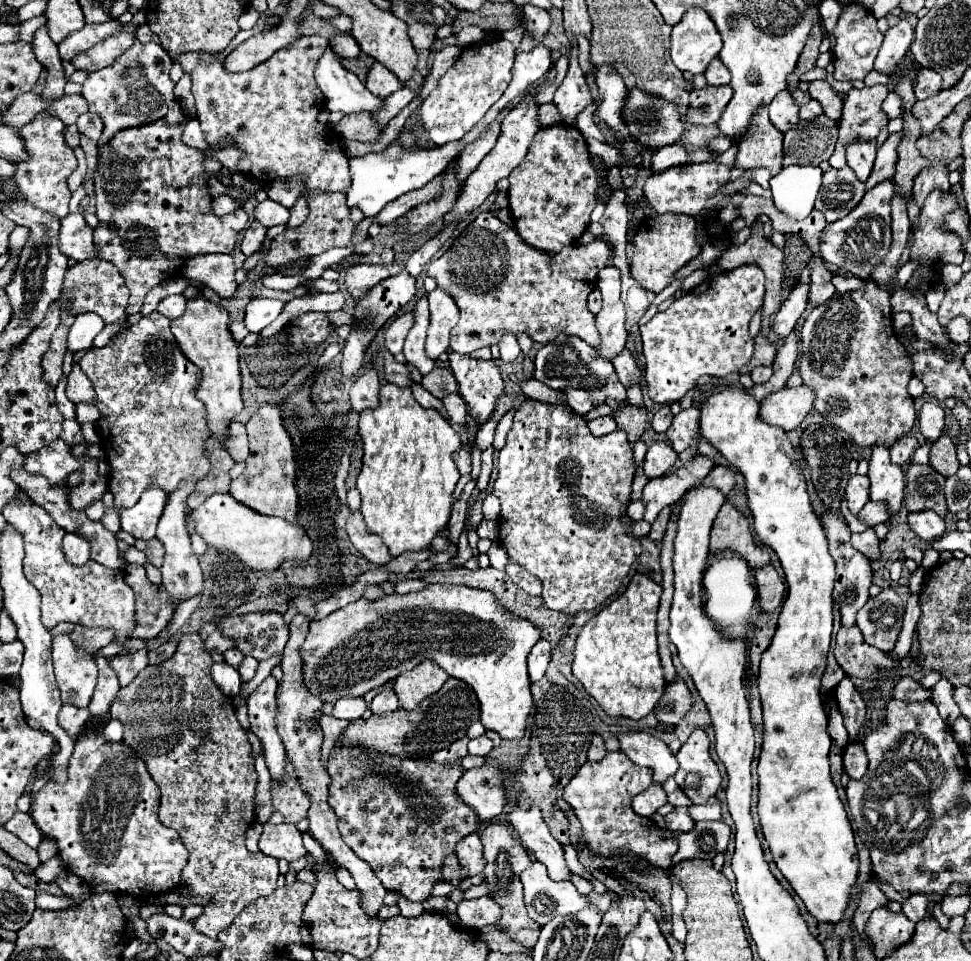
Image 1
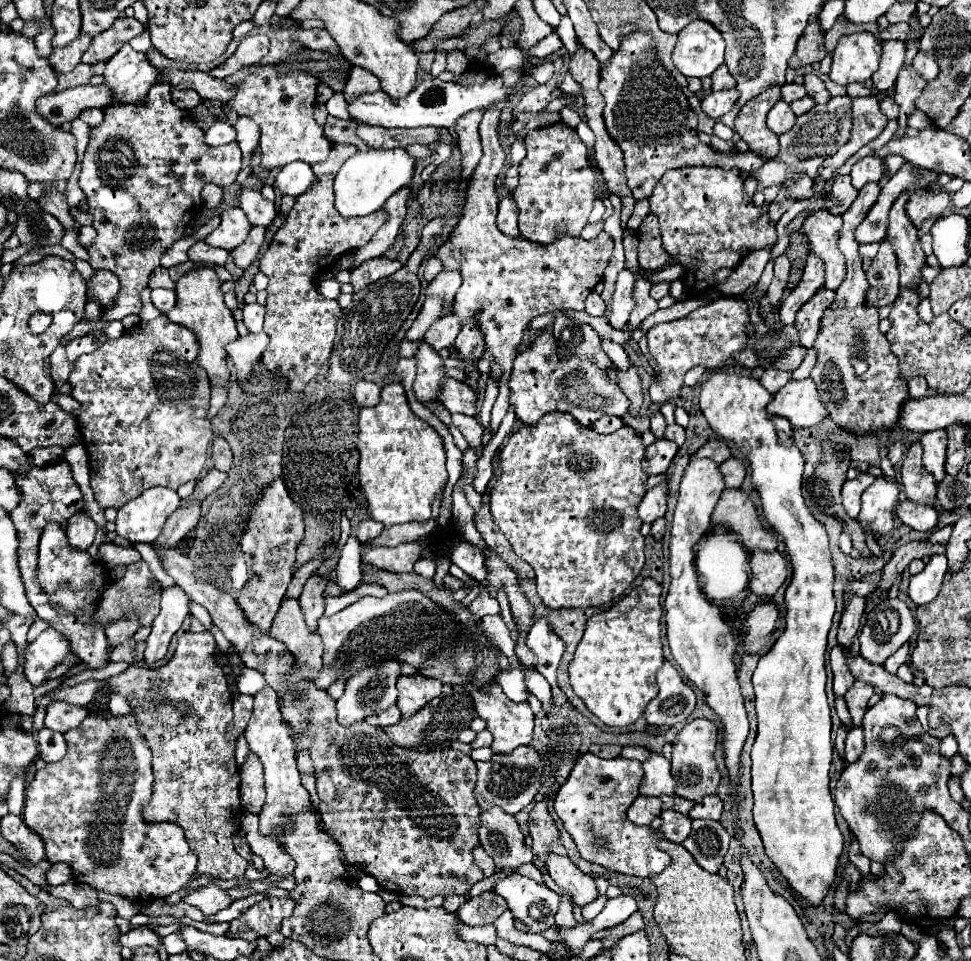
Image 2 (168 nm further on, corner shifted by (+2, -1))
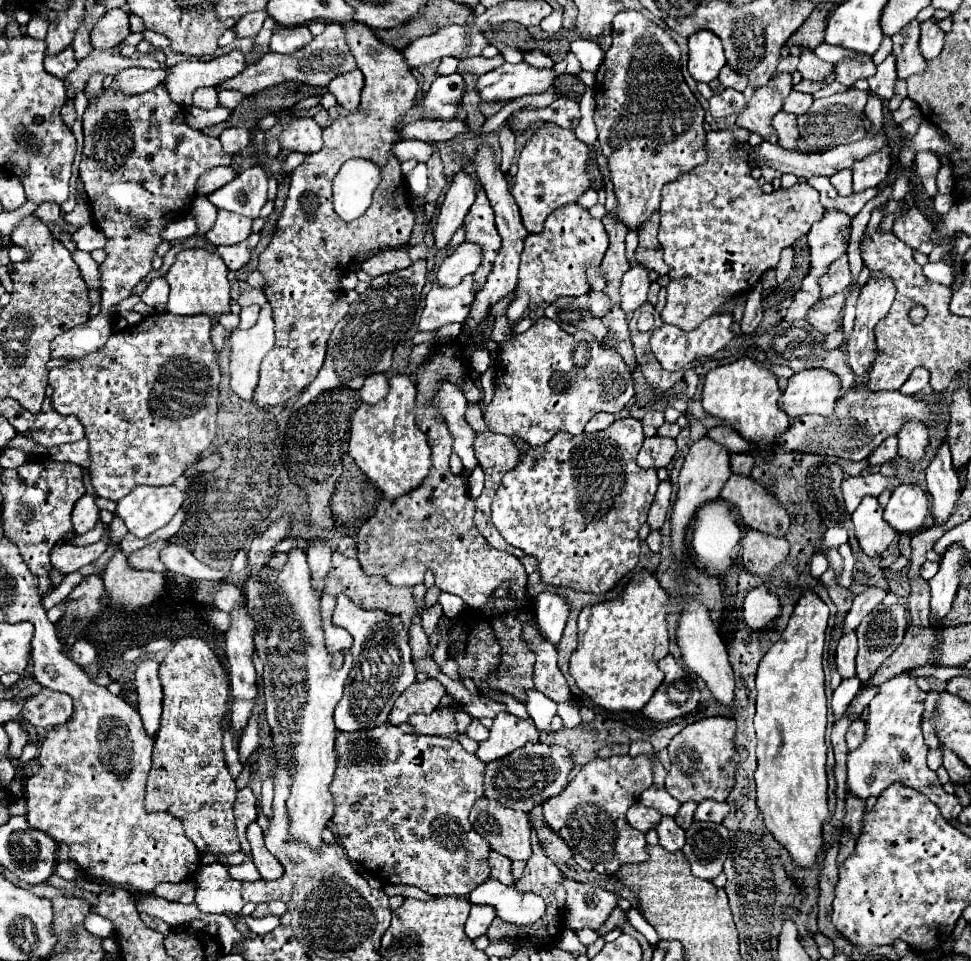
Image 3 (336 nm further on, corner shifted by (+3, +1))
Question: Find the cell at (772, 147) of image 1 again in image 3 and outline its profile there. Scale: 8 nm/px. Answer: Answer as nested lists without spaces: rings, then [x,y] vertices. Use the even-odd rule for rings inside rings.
[[[789,72],[773,76],[765,86],[759,86],[755,90],[749,104],[737,116],[737,126],[747,128],[749,132],[757,132],[767,142],[777,144],[777,132],[773,130],[771,120],[781,110],[783,100],[791,92],[791,88],[793,84]]]

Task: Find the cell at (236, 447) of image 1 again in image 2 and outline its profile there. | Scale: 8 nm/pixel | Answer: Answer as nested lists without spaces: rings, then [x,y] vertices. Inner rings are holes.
[[[216,436],[212,442],[212,458],[214,458],[214,468],[222,472],[228,472],[232,468],[232,450],[222,436]]]

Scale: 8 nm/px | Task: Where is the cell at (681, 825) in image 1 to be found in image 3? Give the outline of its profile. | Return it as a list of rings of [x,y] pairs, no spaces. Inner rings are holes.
[[[671,816],[661,818],[657,826],[657,834],[659,834],[659,844],[669,852],[677,852],[685,844],[685,832],[675,824]]]

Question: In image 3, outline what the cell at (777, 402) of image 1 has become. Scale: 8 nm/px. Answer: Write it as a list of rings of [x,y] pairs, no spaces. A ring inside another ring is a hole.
[[[825,368],[803,370],[791,376],[789,386],[783,392],[783,408],[789,418],[803,414],[831,416],[839,396],[841,384],[837,374]]]

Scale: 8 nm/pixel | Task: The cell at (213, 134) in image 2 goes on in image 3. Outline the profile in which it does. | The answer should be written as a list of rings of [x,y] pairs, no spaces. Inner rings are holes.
[[[227,128],[223,130],[223,134],[219,136],[221,144],[223,144],[223,150],[227,154],[235,154],[235,152],[245,152],[251,144],[251,132],[247,128]]]

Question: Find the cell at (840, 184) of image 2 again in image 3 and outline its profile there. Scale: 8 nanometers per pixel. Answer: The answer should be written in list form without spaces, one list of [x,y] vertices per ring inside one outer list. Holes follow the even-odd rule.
[[[843,168],[839,172],[835,172],[831,176],[831,184],[835,186],[835,190],[841,194],[841,196],[849,196],[853,190],[851,190],[851,168]]]

